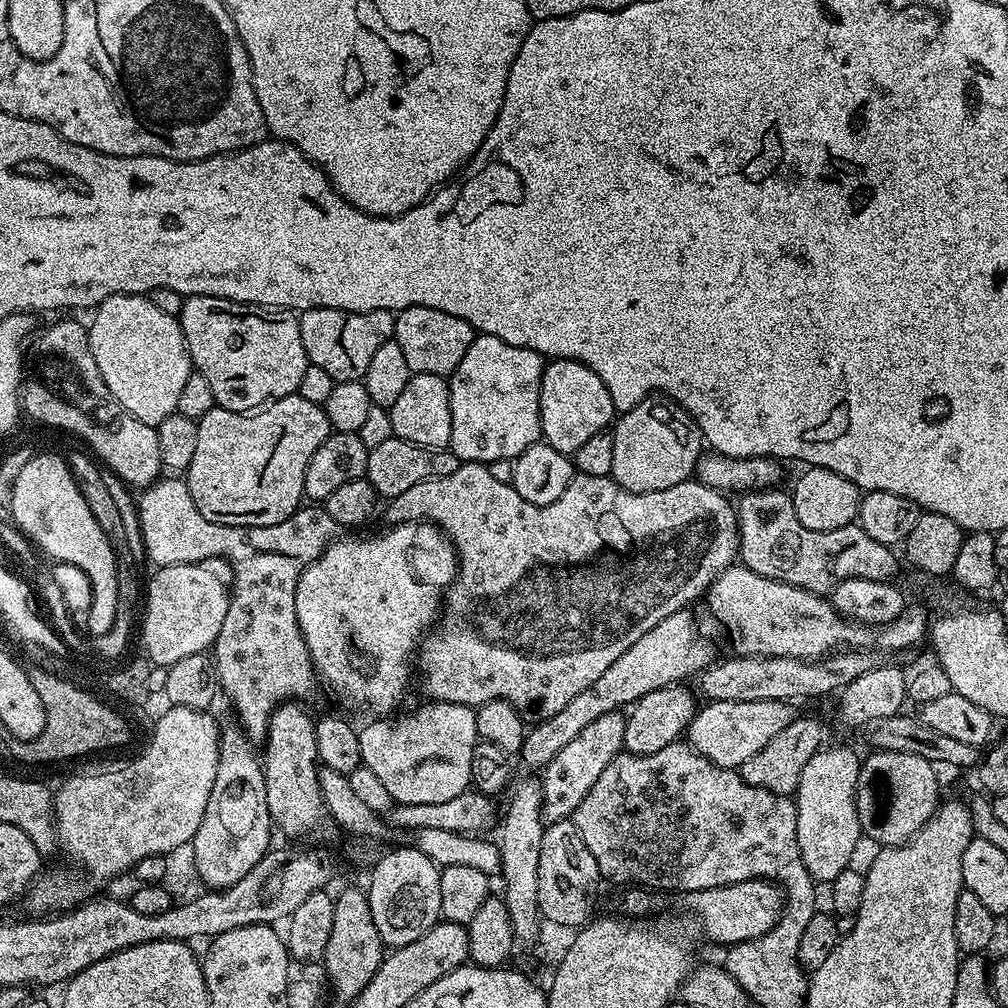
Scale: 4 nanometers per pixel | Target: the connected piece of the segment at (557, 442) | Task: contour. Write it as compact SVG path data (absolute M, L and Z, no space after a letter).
M549 359L540 379L540 435L554 450L574 454L593 434L605 431L617 415L606 382L581 360Z

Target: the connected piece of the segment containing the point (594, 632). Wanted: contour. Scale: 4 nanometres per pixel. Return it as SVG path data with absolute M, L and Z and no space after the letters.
M462 462L454 474L436 476L433 480L418 482L418 486L410 486L403 494L391 497L388 508L389 521L392 524L420 522L427 518L432 524L452 541L456 548L458 571L452 585L442 597L442 611L438 623L425 635L418 649L418 672L424 675L424 692L433 701L446 703L462 703L466 707L477 709L491 700L504 700L520 711L521 716L532 722L546 718L554 718L558 710L562 710L576 695L582 694L586 686L594 686L602 674L606 674L614 661L622 658L646 630L654 630L662 618L670 618L670 614L685 611L691 600L696 600L707 593L708 587L720 577L720 573L733 567L740 547L740 528L736 524L736 510L725 493L717 488L701 484L695 478L684 480L678 486L670 486L670 490L654 490L653 492L628 492L618 486L611 476L573 475L570 486L562 493L558 502L550 502L550 506L534 506L534 502L526 502L518 490L514 490L506 482L497 482L492 477L486 464Z

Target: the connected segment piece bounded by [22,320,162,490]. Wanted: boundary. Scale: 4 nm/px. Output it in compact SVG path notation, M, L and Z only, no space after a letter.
M60 320L49 328L42 328L30 340L30 367L22 380L23 411L27 415L29 412L40 424L81 436L93 449L88 448L104 459L103 467L133 489L143 490L161 479L155 427L138 422L138 418L120 407L110 394L106 382L102 382L102 374L98 374L98 362L94 362L88 345L87 327L76 320Z

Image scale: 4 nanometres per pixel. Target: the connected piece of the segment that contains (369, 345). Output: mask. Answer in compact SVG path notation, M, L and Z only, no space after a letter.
M311 308L299 313L302 346L306 346L309 364L322 366L334 382L341 380L363 381L367 367L378 348L393 339L396 322L386 308L369 312L347 312L333 308Z

